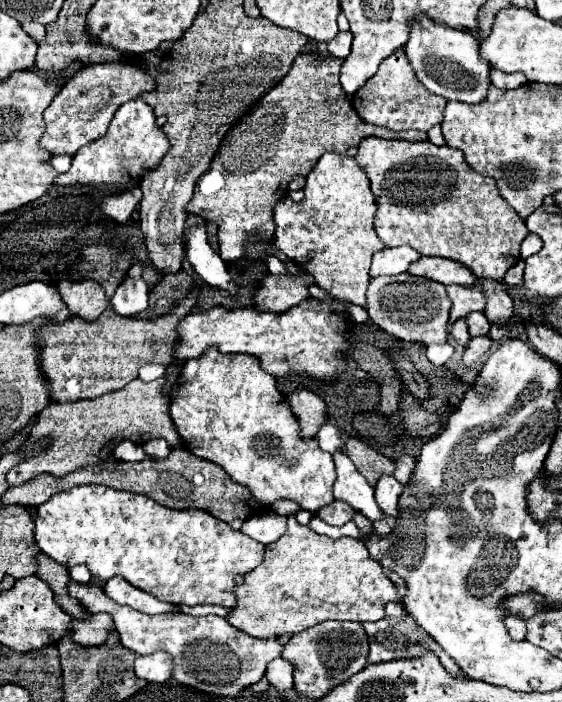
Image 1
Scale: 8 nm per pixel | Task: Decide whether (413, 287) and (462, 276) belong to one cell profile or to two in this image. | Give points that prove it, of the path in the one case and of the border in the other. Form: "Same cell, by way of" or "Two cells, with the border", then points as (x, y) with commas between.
Two cells, with the border (407, 272), (412, 274), (412, 276), (428, 278), (428, 280), (433, 280), (445, 285)

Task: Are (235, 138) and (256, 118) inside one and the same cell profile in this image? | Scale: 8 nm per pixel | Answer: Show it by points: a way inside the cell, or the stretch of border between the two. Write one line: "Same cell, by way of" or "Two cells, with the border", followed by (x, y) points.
Same cell, by way of (241, 140)

